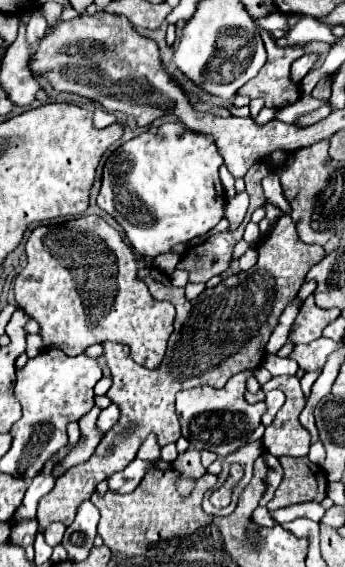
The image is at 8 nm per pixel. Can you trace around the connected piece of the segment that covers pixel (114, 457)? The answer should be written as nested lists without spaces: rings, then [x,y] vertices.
[[[280,218],[276,228],[258,244],[258,262],[254,264],[254,268],[250,268],[248,272],[240,272],[236,274],[236,280],[232,280],[232,276],[228,276],[226,280],[222,280],[216,288],[210,288],[210,290],[204,290],[196,300],[186,300],[184,296],[184,288],[176,288],[170,284],[170,278],[168,274],[160,272],[158,268],[140,268],[138,270],[138,280],[142,280],[150,294],[154,296],[154,300],[168,300],[174,304],[176,308],[176,322],[174,322],[174,334],[170,336],[170,342],[168,342],[168,352],[166,352],[166,358],[162,362],[160,368],[156,370],[146,370],[144,366],[138,366],[132,358],[130,358],[130,352],[126,346],[122,344],[114,344],[114,342],[104,342],[102,348],[104,348],[104,358],[108,362],[108,368],[114,376],[114,384],[112,388],[106,392],[106,396],[120,408],[120,420],[114,428],[110,428],[100,444],[96,446],[94,454],[78,464],[78,466],[72,466],[70,470],[66,470],[54,490],[50,494],[46,494],[40,504],[38,504],[38,524],[40,528],[44,530],[48,524],[52,522],[62,522],[62,524],[72,524],[74,522],[74,514],[76,514],[76,508],[90,498],[90,494],[94,492],[96,484],[100,480],[104,480],[106,476],[112,476],[114,472],[120,472],[124,470],[134,458],[136,458],[136,452],[138,448],[142,446],[142,442],[146,440],[148,434],[154,434],[158,444],[160,446],[166,446],[170,442],[176,442],[180,438],[180,424],[178,424],[178,416],[176,416],[176,410],[174,410],[174,396],[178,390],[182,388],[192,388],[192,386],[200,386],[200,384],[208,384],[208,386],[216,386],[216,388],[222,388],[236,372],[244,372],[244,370],[252,370],[252,368],[258,368],[262,364],[262,358],[264,358],[264,350],[266,350],[266,344],[268,344],[268,338],[274,330],[274,326],[278,324],[278,318],[282,314],[282,310],[288,306],[288,302],[298,294],[300,290],[300,284],[304,282],[304,276],[306,272],[310,270],[312,264],[316,264],[318,260],[322,260],[322,256],[326,254],[322,246],[318,244],[304,244],[300,242],[298,234],[296,234],[296,226],[292,222],[292,218]]]

